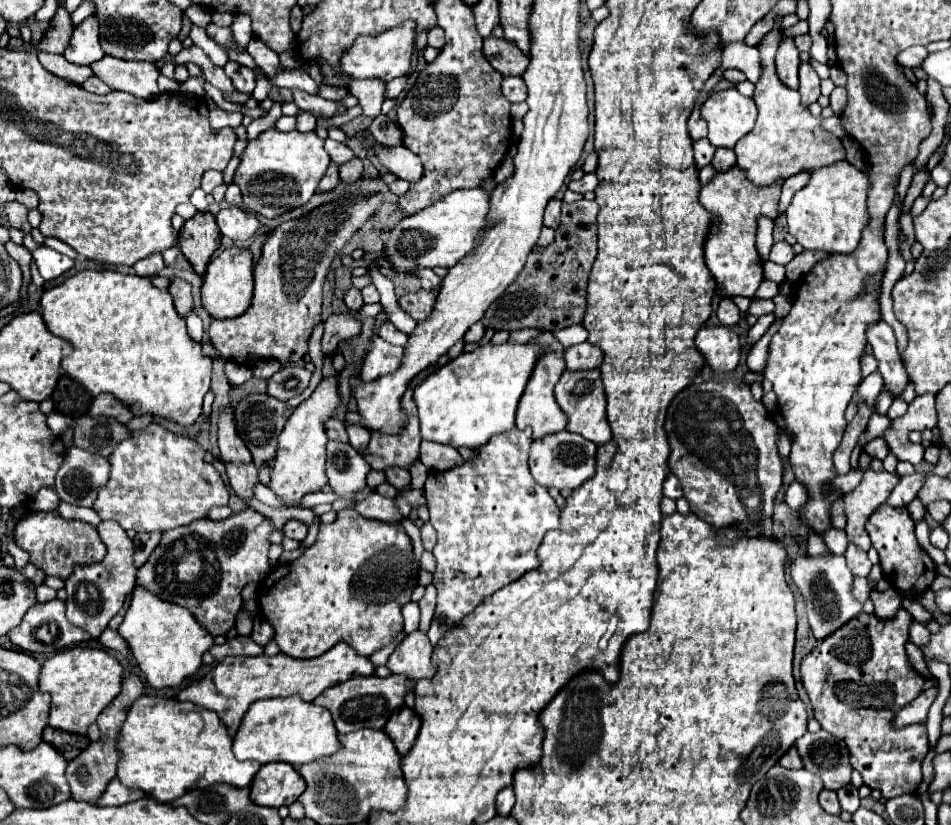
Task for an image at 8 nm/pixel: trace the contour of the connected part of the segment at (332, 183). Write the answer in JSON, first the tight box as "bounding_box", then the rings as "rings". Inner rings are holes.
{"bounding_box":[318,163,340,191],"rings":[[[330,163],[330,169],[324,173],[324,177],[322,177],[320,185],[318,185],[318,191],[334,189],[334,187],[336,187],[336,183],[338,183],[338,179],[340,179],[340,177],[338,177],[338,167]]]}

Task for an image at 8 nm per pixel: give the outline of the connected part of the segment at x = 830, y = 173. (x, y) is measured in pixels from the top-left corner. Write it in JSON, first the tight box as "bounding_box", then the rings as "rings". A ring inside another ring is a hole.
{"bounding_box":[786,161,870,253],"rings":[[[838,161],[830,167],[816,169],[810,183],[792,197],[786,209],[788,231],[798,239],[804,249],[826,253],[852,253],[858,247],[862,231],[868,227],[870,221],[866,205],[868,189],[868,175],[864,171],[858,171],[848,161]]]}

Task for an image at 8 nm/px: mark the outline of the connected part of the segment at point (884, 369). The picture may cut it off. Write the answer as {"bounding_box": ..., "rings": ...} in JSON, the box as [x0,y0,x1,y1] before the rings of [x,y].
{"bounding_box":[866,321,908,395],"rings":[[[876,321],[868,325],[866,339],[872,345],[874,357],[878,359],[878,369],[884,377],[884,387],[894,395],[900,395],[908,383],[908,373],[896,351],[896,337],[886,321]]]}

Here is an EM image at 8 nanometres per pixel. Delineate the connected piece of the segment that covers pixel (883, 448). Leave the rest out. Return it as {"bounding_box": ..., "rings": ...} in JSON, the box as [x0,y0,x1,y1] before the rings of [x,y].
{"bounding_box":[864,439,888,459],"rings":[[[872,439],[870,443],[866,443],[864,451],[870,455],[870,457],[878,457],[878,459],[884,459],[886,453],[888,453],[888,445],[884,439]]]}

